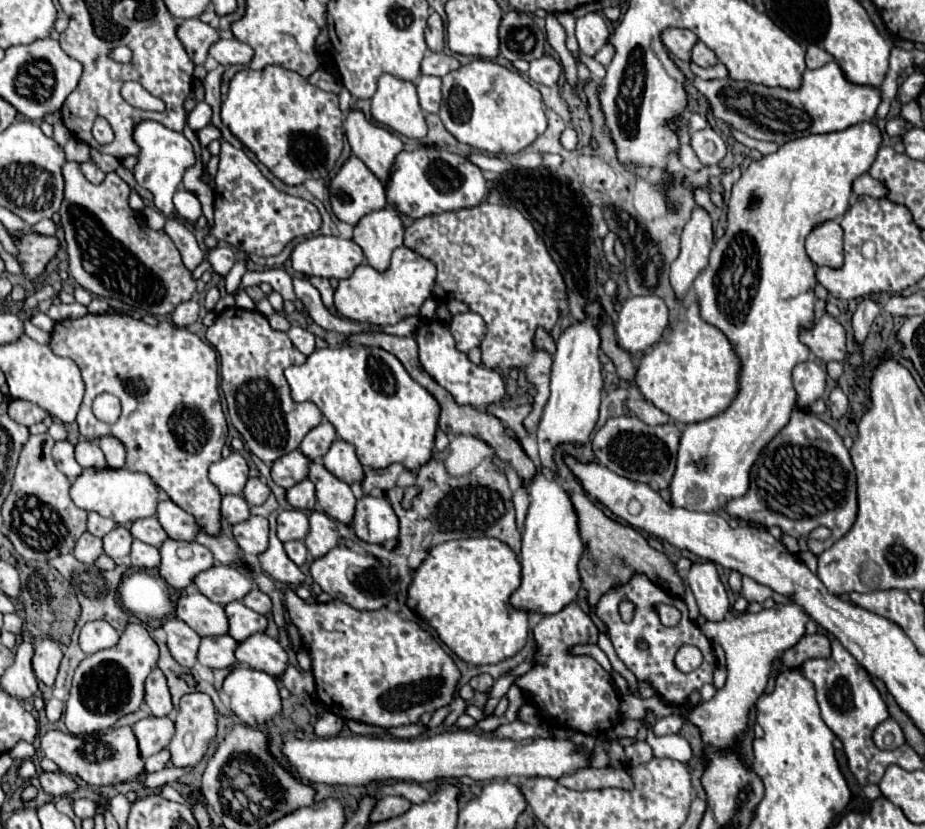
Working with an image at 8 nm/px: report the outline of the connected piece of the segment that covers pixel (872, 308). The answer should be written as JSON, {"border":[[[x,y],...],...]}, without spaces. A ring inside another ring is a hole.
{"border":[[[863,298],[857,306],[857,312],[853,316],[853,332],[855,332],[855,340],[861,342],[867,332],[871,322],[875,320],[875,316],[881,312],[881,306],[873,300],[873,298]]]}

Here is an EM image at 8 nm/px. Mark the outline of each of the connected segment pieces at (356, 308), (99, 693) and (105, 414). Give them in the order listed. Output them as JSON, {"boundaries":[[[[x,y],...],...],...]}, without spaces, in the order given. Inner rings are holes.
{"boundaries":[[[[399,246],[393,252],[391,266],[385,272],[375,270],[369,264],[359,264],[351,278],[339,280],[335,290],[335,308],[339,316],[355,320],[355,322],[369,322],[375,326],[383,324],[397,324],[407,316],[417,316],[425,298],[431,296],[435,284],[435,264],[415,250],[407,250],[407,246]]],[[[127,624],[117,646],[99,650],[87,656],[85,660],[81,660],[81,664],[73,674],[73,686],[63,714],[67,730],[75,736],[93,734],[111,728],[121,716],[139,710],[143,702],[145,678],[155,668],[157,658],[159,658],[159,648],[153,642],[153,638],[147,634],[145,626]]],[[[99,394],[93,402],[93,414],[107,422],[107,420],[117,420],[119,418],[119,412],[121,412],[121,404],[115,396],[111,394]]]]}

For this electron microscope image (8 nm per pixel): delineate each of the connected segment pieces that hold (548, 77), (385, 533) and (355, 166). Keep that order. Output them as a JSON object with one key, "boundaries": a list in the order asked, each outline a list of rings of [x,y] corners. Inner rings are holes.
{"boundaries":[[[[543,54],[543,58],[537,58],[537,60],[531,60],[531,68],[529,68],[529,78],[539,82],[539,84],[545,84],[545,86],[555,86],[559,76],[561,76],[561,64],[549,56],[549,54]]],[[[363,496],[357,500],[355,516],[351,522],[351,528],[355,530],[357,538],[373,544],[383,544],[385,540],[397,538],[399,534],[399,522],[397,516],[387,502],[387,498],[375,498],[375,496]]],[[[351,154],[343,162],[343,166],[339,168],[339,172],[329,180],[329,204],[333,208],[333,214],[339,220],[355,226],[365,214],[387,206],[385,186],[383,186],[383,182],[359,158],[355,158],[355,154]]]]}

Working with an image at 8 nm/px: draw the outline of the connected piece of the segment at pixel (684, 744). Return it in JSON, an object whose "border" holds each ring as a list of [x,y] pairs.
{"border":[[[647,710],[645,720],[649,724],[647,744],[653,748],[653,756],[655,758],[671,758],[671,760],[683,762],[683,766],[687,766],[687,770],[689,770],[689,760],[693,756],[689,742],[685,738],[677,736],[677,734],[671,734],[671,736],[655,736],[653,726],[657,722],[657,716],[655,716],[653,710]]]}

